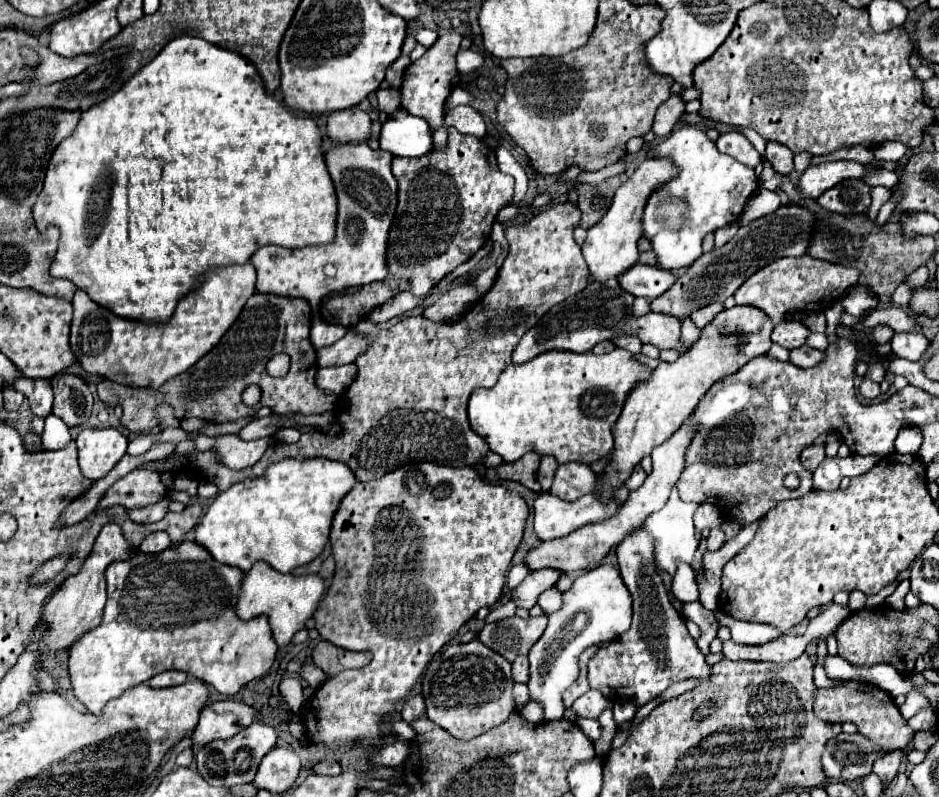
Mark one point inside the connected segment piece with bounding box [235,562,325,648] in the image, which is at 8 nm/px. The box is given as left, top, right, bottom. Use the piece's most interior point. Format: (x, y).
(288, 601)

